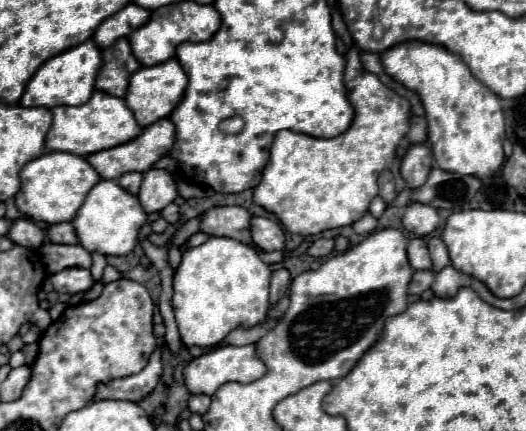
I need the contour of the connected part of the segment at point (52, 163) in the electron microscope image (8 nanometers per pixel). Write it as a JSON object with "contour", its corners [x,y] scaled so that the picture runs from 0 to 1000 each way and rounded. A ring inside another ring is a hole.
{"contour":[[[91,353],[68,371],[57,371],[42,399],[42,436],[30,450],[30,478],[53,506],[68,515],[133,515],[152,487],[163,450],[190,422],[190,404],[163,376],[163,367],[133,353]]]}

